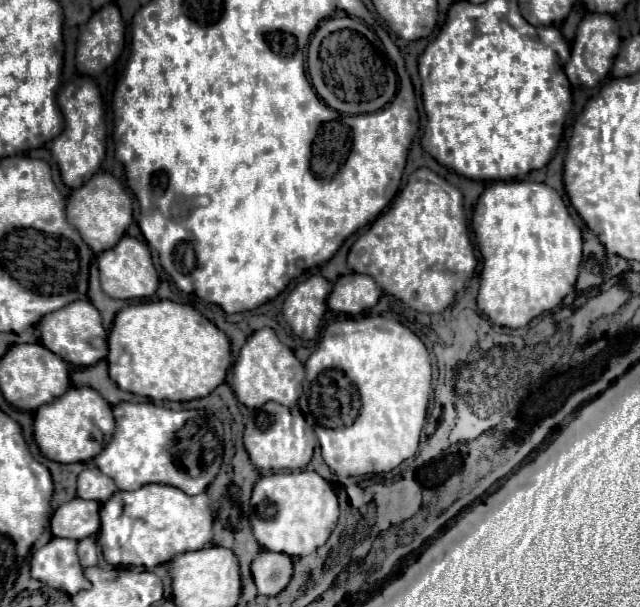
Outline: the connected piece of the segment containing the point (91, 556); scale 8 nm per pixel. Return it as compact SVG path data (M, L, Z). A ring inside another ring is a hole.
M83 538L79 542L79 560L83 564L83 568L89 568L89 566L95 566L97 564L97 544L95 544L95 538Z

